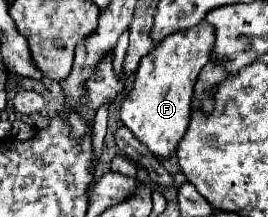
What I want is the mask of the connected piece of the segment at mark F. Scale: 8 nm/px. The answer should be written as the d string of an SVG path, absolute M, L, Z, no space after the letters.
M201 21L195 27L167 35L149 55L145 55L135 73L135 83L119 115L125 127L149 147L153 155L167 157L173 153L187 131L191 119L191 97L201 69L209 63L215 43L215 31L209 23Z

